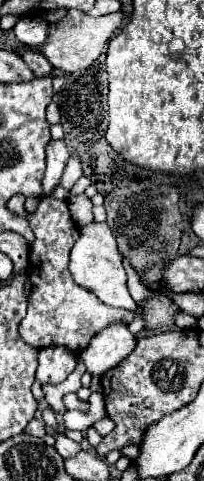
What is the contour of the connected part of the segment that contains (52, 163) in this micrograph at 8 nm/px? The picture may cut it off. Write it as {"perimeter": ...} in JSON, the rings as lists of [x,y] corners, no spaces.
{"perimeter":[[[51,141],[47,145],[47,171],[43,177],[43,197],[51,195],[53,189],[59,185],[67,157],[69,157],[69,151],[65,147],[65,141]]]}

